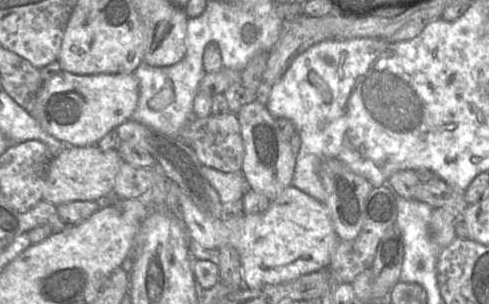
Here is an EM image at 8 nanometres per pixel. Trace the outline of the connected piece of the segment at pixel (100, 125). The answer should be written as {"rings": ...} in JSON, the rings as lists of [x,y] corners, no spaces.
{"rings":[[[61,70],[43,81],[31,116],[57,140],[86,147],[96,145],[105,134],[129,120],[138,99],[139,82],[133,73],[75,75]]]}

